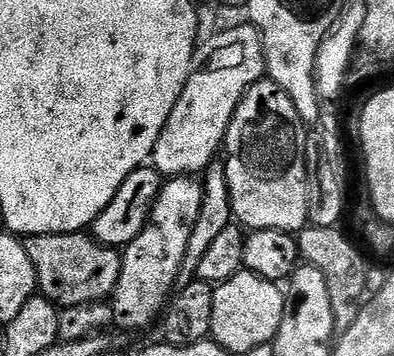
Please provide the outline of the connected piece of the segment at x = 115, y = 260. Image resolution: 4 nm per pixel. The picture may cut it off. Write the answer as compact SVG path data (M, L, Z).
M83 232L29 236L25 243L38 291L60 309L106 301L115 289L121 268L120 253L99 244L93 236Z

